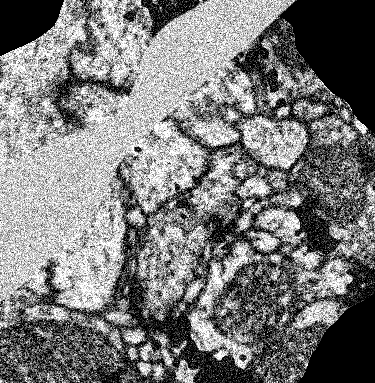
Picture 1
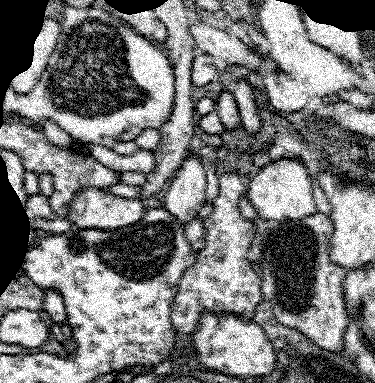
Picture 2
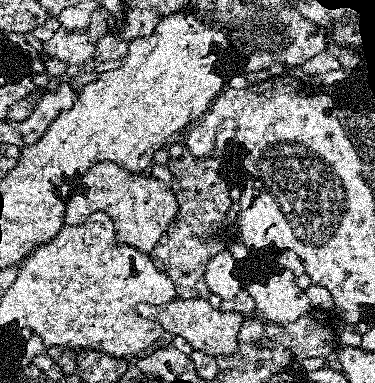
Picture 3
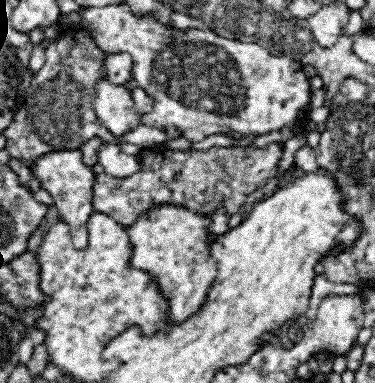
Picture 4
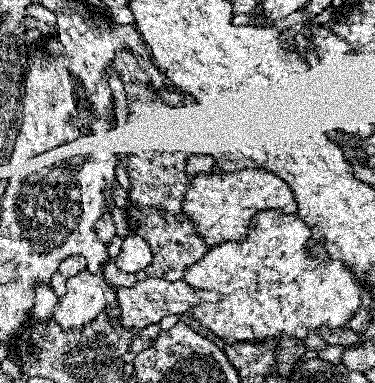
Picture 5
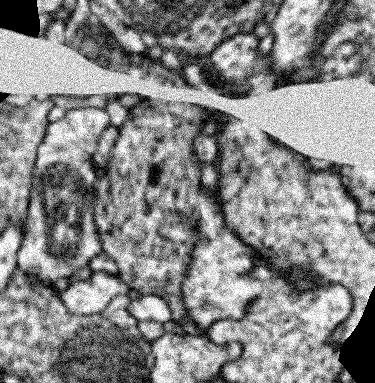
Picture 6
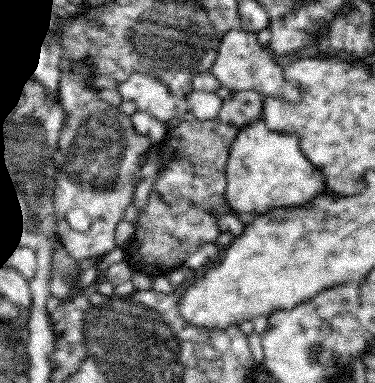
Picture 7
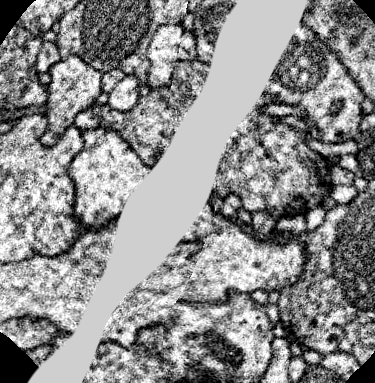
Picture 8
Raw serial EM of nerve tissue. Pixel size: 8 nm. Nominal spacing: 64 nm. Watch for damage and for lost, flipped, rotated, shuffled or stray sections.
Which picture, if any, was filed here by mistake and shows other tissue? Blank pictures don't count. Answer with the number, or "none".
2

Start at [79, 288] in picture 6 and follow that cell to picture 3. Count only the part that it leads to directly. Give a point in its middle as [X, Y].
[277, 300]

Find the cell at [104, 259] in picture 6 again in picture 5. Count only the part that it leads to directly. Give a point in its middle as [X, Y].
[68, 268]

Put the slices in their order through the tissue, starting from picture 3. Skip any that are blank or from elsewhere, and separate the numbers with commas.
3, 5, 4, 1, 7, 8, 6

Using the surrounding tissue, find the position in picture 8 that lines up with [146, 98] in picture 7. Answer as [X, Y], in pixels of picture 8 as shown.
[162, 53]

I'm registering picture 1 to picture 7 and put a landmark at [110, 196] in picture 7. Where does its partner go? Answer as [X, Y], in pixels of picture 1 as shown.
[219, 318]

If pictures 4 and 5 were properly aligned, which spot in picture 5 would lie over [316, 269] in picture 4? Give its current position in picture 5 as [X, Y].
[237, 27]

